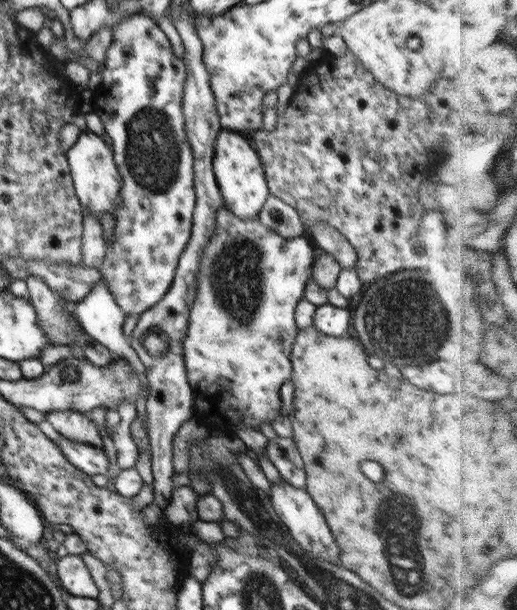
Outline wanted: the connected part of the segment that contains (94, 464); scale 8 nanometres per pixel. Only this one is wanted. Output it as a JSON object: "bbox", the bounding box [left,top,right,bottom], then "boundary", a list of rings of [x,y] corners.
{"bbox":[55,435,109,477],"boundary":[[[62,435],[55,439],[67,461],[87,475],[106,475],[109,477],[109,459],[103,448],[86,442],[71,441]]]}

